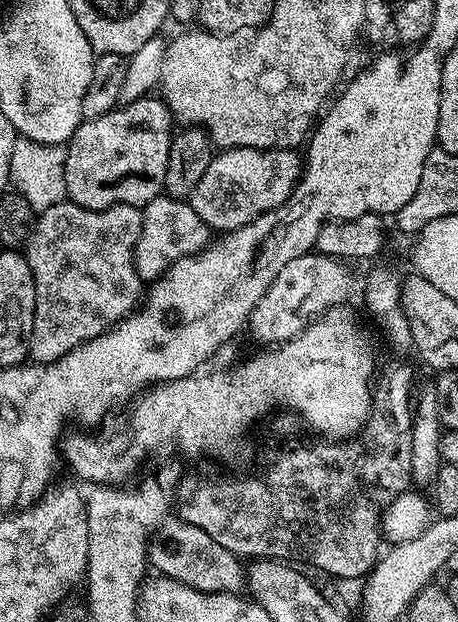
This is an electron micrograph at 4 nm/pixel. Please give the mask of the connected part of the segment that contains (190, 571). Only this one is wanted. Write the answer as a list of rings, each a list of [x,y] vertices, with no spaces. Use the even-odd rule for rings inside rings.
[[[164,520],[147,546],[147,559],[156,574],[177,579],[177,583],[185,583],[197,591],[240,594],[246,586],[242,560],[228,548],[214,542],[205,531],[201,531],[201,527],[193,527],[193,523]]]

